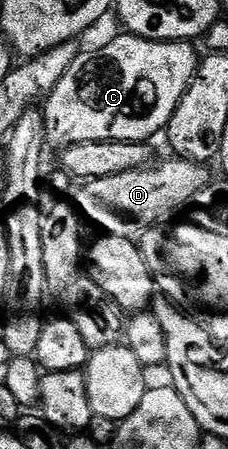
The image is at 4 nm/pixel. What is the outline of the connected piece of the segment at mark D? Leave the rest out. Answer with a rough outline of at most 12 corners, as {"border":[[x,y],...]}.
{"border":[[166,163],[80,184],[98,232],[136,240],[188,208],[208,166]]}

